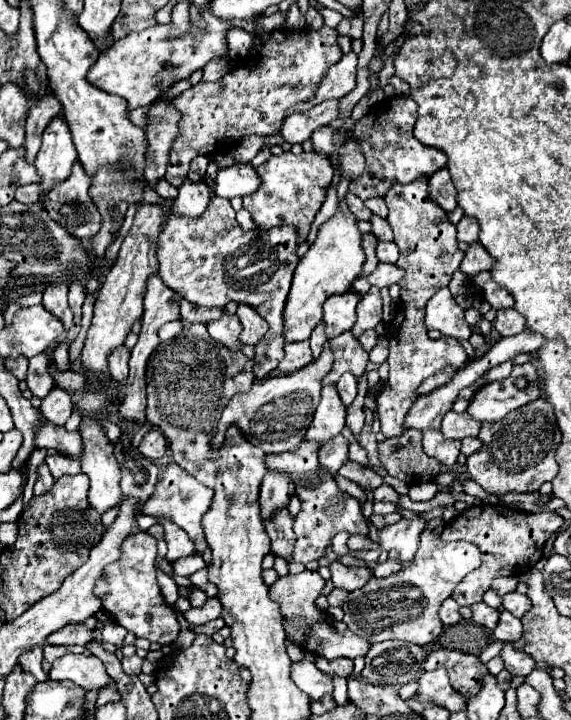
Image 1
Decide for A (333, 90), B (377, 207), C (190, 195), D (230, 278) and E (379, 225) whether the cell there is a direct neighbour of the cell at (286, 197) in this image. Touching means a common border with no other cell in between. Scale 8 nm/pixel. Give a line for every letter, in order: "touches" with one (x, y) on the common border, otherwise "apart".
A: apart
B: apart
C: apart
D: touches (281, 226)
E: apart

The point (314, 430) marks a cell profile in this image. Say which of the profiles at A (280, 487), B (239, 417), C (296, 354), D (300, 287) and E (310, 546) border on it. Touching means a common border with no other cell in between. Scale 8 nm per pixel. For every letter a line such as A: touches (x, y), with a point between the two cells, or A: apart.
A: apart
B: touches (314, 413)
C: apart
D: apart
E: touches (313, 441)

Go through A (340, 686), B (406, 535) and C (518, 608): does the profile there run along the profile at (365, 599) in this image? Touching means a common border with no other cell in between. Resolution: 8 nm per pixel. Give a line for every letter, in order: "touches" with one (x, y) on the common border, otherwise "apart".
A: apart
B: touches (418, 544)
C: apart

